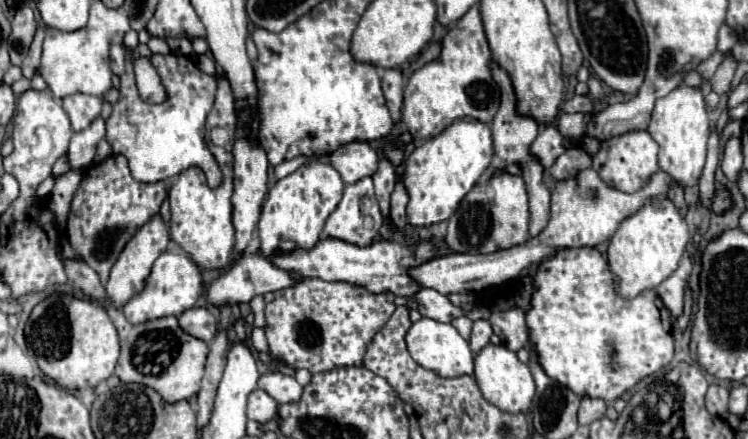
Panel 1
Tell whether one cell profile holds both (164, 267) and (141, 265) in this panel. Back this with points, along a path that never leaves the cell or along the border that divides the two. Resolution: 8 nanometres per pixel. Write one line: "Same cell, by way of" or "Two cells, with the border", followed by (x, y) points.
Two cells, with the border (122, 309), (137, 292), (143, 289), (145, 280), (149, 277), (155, 260), (163, 252), (166, 252), (170, 240)

